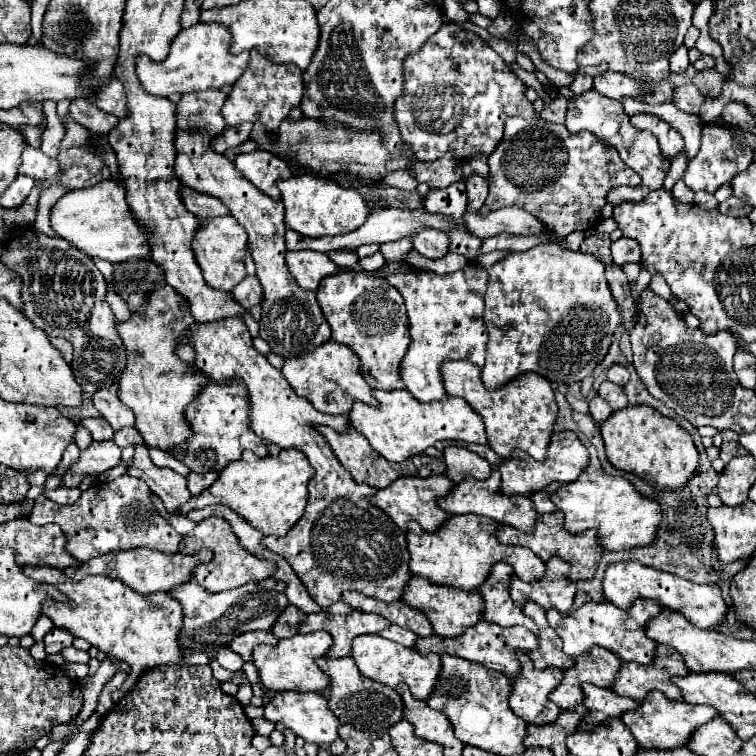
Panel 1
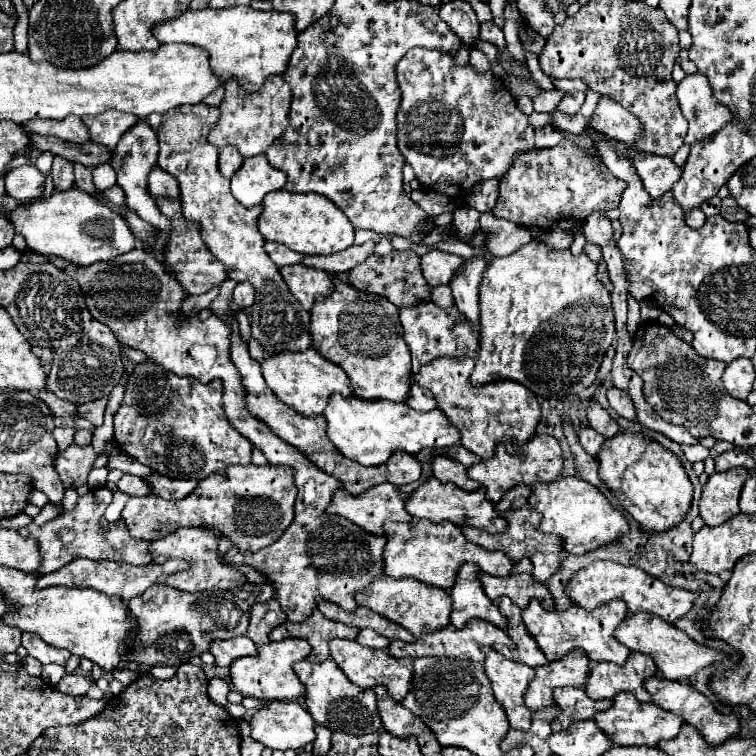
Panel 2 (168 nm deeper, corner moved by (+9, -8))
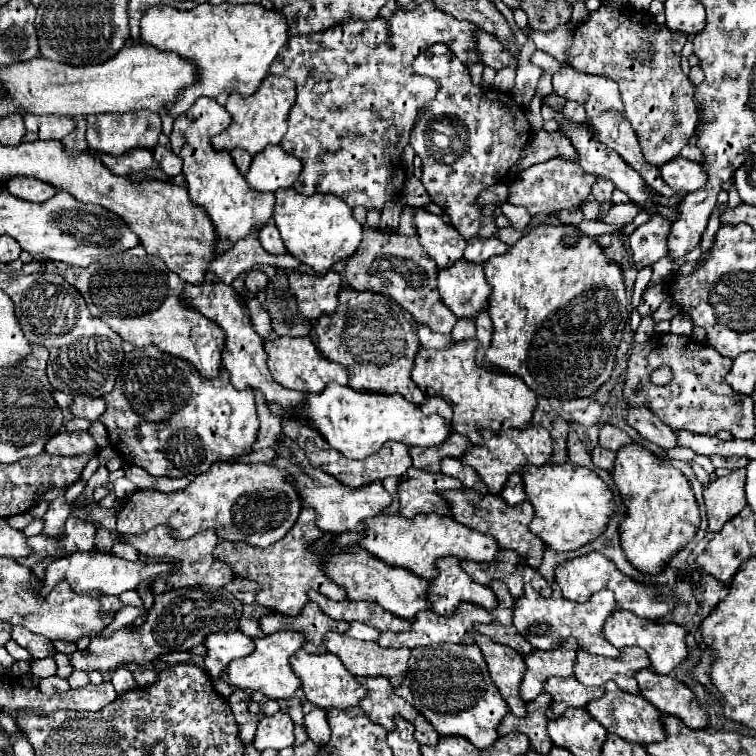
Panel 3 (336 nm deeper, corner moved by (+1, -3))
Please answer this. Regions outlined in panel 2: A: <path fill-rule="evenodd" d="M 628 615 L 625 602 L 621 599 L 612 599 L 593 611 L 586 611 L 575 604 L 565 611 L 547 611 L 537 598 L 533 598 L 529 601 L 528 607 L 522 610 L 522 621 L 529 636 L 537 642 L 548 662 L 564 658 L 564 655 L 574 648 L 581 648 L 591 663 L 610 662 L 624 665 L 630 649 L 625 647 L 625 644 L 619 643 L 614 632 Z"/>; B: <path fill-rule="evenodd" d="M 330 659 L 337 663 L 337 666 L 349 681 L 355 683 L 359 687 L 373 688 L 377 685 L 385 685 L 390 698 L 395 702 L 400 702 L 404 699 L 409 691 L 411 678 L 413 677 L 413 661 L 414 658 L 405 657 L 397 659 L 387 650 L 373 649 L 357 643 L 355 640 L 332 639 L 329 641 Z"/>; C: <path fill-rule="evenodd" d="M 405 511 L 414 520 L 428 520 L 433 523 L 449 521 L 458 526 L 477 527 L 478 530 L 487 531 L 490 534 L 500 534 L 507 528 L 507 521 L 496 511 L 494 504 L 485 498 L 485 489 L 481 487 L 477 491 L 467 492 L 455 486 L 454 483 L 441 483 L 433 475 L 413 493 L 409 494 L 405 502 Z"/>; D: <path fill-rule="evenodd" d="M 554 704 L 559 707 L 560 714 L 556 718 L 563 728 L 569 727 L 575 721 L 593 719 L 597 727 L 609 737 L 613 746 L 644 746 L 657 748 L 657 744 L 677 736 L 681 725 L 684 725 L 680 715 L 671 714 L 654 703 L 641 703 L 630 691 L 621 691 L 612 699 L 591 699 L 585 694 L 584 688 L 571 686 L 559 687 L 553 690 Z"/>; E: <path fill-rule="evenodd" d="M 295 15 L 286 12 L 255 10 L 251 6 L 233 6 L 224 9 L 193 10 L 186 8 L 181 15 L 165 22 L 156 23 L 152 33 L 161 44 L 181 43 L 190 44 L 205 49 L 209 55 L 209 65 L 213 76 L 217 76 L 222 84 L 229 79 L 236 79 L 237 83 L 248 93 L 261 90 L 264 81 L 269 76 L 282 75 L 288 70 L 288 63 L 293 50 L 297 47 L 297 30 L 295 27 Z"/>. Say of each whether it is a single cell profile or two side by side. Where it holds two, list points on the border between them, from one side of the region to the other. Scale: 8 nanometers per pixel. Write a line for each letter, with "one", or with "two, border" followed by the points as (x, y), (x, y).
A: one
B: one
C: one
D: two, border (612, 699), (610, 706), (604, 710), (599, 710), (592, 718)
E: one

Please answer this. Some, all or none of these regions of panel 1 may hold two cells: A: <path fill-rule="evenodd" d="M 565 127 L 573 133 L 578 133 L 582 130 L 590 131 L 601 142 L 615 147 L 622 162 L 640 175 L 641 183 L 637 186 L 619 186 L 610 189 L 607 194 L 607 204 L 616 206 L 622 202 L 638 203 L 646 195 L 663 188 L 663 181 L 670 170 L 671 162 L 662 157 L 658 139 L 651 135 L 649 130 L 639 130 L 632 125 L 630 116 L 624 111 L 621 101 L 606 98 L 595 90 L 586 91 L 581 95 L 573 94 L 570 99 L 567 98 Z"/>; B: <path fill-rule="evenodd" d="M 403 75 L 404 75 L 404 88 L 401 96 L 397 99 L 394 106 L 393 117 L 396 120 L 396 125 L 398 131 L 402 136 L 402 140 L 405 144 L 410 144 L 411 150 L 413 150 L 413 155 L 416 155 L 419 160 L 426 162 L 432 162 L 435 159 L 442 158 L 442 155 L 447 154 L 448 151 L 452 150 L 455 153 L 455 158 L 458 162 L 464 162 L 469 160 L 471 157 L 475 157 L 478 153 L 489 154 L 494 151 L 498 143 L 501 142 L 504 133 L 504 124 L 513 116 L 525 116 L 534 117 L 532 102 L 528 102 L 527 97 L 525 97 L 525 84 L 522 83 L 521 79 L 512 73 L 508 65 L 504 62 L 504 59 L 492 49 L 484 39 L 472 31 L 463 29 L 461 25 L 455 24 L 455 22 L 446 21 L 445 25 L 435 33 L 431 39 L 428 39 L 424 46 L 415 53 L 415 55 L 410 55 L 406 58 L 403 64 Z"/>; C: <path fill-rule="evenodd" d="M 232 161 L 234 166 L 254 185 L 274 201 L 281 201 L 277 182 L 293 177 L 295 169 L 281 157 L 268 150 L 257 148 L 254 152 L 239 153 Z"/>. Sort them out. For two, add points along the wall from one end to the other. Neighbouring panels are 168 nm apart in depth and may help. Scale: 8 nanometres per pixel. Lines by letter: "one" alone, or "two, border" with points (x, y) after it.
A: one
B: one
C: one

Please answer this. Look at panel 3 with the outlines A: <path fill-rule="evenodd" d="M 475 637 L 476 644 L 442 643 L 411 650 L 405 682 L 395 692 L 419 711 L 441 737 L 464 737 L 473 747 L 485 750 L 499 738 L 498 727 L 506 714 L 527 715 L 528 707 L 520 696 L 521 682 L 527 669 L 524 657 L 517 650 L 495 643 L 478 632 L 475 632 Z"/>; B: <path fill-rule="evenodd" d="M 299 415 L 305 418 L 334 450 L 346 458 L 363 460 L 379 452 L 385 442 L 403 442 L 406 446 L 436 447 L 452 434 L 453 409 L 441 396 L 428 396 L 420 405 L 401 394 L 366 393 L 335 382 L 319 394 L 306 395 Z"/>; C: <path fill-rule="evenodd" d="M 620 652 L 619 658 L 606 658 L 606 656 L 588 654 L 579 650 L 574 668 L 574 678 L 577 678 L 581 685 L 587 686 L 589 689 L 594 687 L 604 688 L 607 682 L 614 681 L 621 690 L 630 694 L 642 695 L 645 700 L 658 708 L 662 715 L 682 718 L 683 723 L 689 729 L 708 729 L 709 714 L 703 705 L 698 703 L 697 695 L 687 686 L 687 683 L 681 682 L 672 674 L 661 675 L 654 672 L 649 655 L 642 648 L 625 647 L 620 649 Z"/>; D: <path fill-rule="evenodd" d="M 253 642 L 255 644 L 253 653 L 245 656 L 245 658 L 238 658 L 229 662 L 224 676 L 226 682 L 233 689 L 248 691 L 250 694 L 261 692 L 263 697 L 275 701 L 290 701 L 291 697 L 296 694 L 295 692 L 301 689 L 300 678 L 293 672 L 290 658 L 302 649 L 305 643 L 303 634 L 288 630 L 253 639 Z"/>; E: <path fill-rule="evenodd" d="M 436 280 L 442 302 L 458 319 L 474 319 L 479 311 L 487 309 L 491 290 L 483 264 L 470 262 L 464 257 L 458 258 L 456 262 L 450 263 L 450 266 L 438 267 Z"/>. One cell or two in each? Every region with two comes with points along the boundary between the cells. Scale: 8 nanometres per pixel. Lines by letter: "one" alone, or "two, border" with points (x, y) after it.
A: two, border (475, 645), (482, 651), (492, 682), (498, 689), (510, 712)
B: two, border (420, 405), (420, 409), (424, 413), (438, 413), (449, 423)
C: two, border (650, 667), (641, 669), (635, 675), (640, 694)
D: one
E: one

